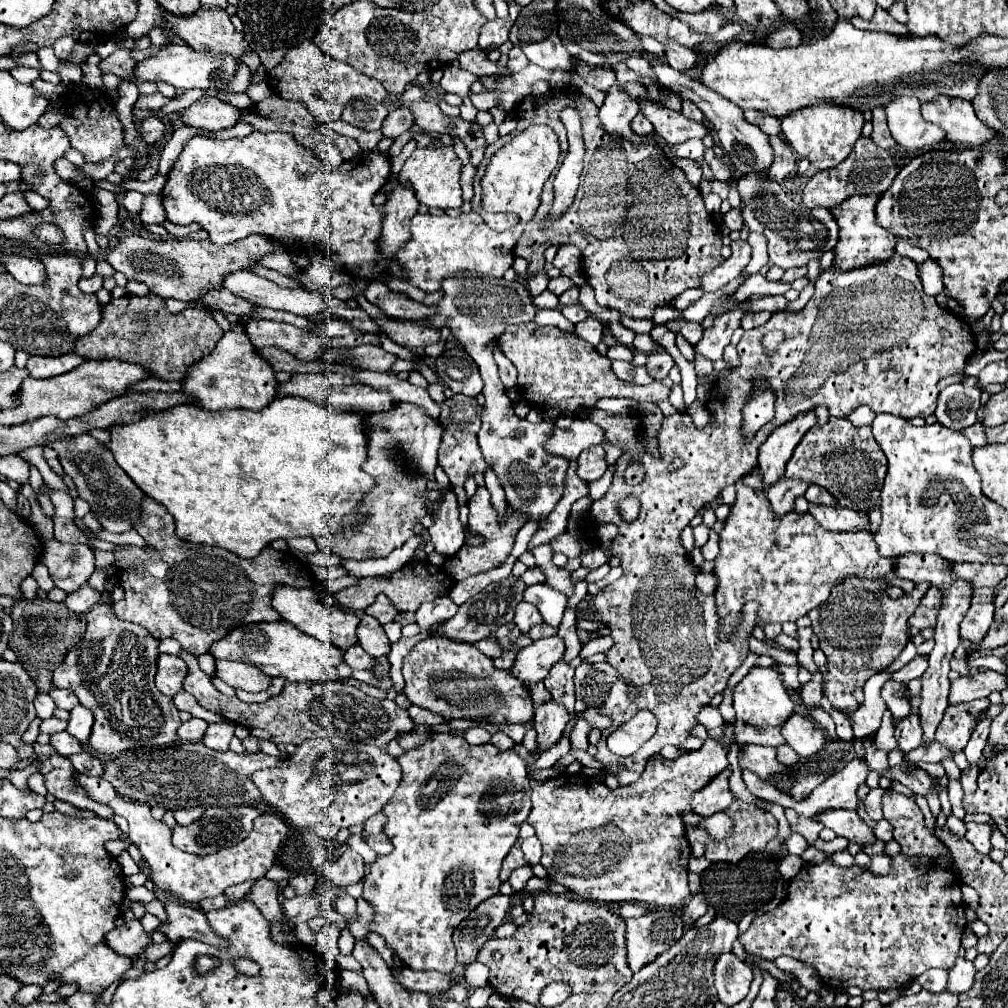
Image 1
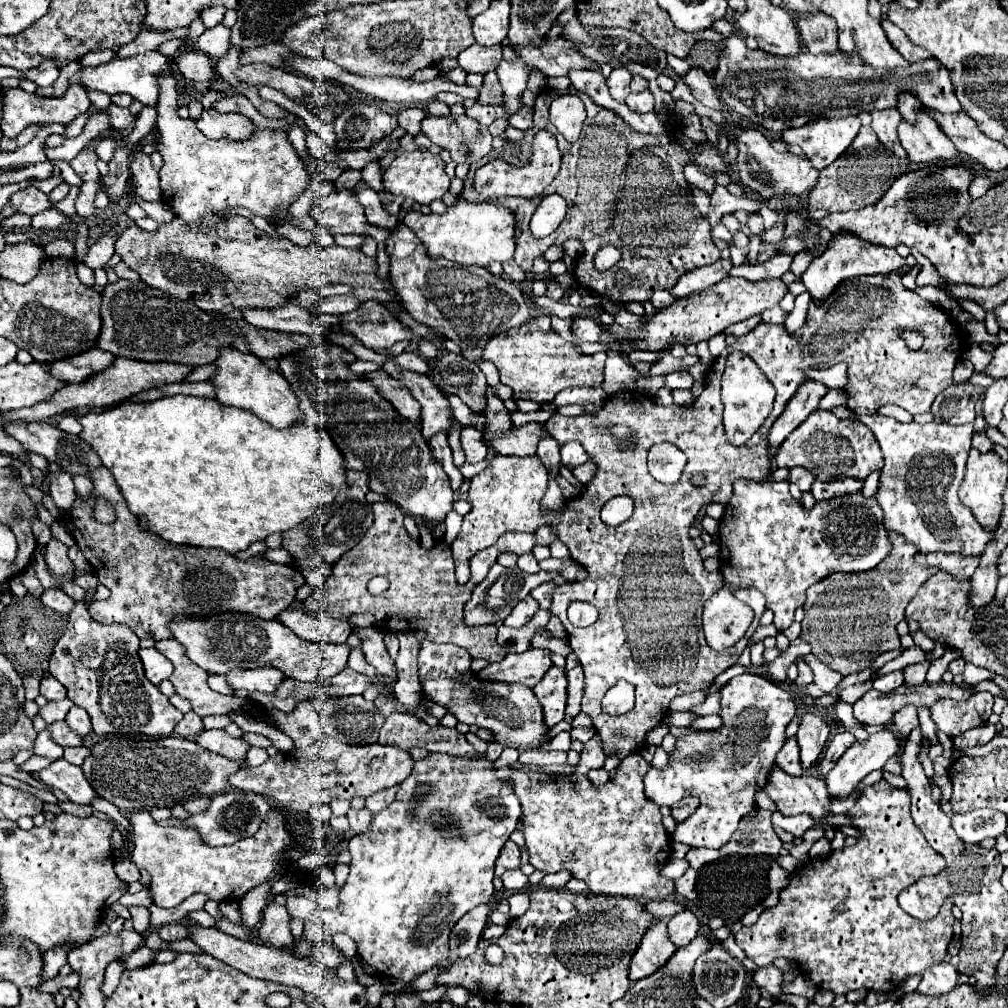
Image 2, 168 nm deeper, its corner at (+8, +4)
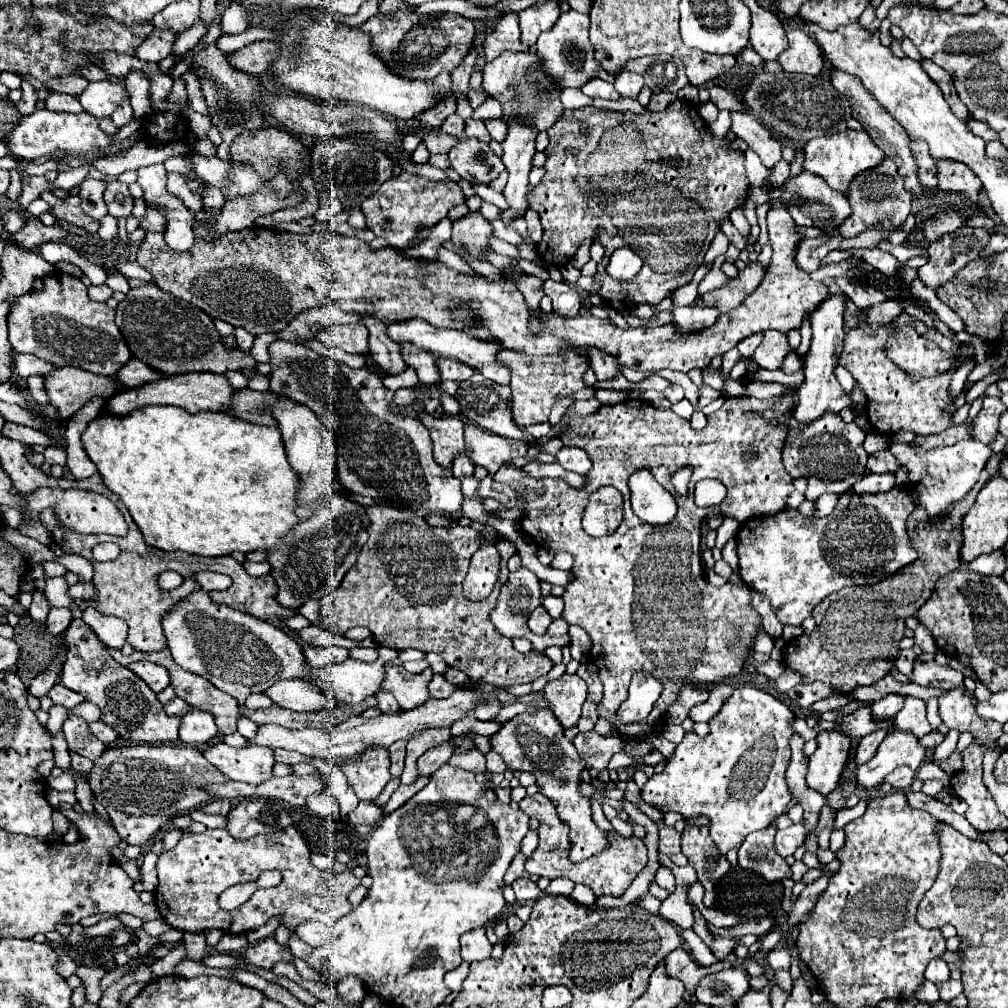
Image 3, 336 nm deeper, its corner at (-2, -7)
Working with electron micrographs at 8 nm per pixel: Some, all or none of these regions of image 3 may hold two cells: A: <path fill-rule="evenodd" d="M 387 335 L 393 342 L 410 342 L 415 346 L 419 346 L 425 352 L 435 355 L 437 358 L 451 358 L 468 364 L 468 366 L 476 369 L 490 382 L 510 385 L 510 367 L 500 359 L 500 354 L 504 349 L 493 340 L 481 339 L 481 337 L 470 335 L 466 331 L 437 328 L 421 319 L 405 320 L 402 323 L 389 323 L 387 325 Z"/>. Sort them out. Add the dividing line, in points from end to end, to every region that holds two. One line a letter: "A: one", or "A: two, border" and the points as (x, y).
A: one

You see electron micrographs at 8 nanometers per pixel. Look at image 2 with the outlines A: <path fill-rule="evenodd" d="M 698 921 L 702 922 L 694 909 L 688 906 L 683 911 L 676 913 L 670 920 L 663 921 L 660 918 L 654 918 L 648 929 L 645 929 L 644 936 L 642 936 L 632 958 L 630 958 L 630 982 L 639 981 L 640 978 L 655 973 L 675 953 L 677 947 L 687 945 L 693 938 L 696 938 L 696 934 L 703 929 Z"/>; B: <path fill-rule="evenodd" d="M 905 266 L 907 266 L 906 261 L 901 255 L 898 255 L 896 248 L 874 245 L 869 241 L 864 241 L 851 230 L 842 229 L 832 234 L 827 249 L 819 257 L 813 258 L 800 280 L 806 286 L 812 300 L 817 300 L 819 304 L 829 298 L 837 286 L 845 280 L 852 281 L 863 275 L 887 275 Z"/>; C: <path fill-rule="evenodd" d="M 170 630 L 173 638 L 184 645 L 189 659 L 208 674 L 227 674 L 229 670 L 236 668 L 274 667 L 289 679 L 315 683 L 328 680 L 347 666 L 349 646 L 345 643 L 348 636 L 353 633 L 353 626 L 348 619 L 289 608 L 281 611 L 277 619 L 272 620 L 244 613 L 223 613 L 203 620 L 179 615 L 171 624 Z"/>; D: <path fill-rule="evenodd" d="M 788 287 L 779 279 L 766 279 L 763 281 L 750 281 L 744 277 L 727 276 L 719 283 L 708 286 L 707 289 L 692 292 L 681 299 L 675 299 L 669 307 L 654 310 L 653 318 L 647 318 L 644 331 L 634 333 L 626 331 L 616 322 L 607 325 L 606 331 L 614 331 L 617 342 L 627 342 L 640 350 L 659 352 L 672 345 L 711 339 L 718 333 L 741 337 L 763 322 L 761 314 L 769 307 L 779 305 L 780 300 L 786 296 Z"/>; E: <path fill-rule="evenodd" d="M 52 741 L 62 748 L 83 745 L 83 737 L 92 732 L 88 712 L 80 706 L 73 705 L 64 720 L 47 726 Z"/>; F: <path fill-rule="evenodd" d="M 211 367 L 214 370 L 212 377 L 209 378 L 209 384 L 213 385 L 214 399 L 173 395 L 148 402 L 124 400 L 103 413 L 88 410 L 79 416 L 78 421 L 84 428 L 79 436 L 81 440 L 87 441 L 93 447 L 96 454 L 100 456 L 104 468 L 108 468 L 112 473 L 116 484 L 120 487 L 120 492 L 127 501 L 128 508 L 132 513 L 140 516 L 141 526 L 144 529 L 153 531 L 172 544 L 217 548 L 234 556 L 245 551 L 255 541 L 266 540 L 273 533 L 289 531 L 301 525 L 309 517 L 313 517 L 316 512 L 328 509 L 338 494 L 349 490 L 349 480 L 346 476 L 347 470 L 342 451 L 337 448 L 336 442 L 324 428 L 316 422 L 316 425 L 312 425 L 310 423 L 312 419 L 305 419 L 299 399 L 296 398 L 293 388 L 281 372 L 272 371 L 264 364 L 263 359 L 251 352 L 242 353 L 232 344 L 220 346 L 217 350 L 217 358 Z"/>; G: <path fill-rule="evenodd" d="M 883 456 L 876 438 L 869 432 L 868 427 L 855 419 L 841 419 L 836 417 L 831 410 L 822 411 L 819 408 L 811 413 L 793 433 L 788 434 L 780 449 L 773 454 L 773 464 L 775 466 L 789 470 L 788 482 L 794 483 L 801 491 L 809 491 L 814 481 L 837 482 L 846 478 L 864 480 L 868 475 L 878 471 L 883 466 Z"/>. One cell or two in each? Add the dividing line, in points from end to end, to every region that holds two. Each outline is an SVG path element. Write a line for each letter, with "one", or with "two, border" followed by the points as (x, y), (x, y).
A: two, border (666, 921), (668, 938), (676, 947)
B: one
C: two, border (277, 619), (291, 628), (301, 638), (315, 642), (344, 644)
D: two, border (760, 314), (757, 313), (738, 320), (730, 324), (723, 332)
E: two, border (64, 720), (67, 726), (82, 738)
F: two, border (214, 398), (227, 406), (251, 410), (276, 428), (289, 426), (303, 417)
G: two, border (788, 469), (793, 466), (800, 466), (817, 479)

